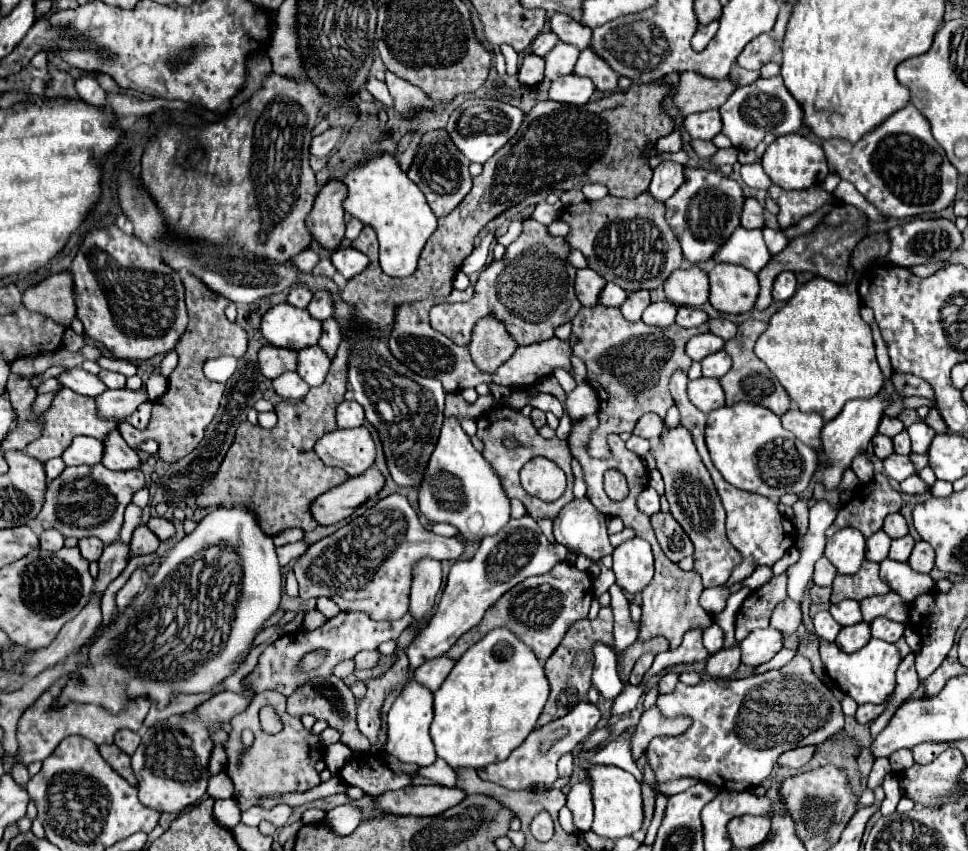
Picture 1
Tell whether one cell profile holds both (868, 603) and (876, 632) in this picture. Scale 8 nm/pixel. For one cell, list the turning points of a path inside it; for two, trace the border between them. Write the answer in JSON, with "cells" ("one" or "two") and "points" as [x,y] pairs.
{"cells":"two","points":[[870,623],[874,619],[885,617],[889,618],[889,620],[894,620],[895,622],[903,623],[906,626]]}

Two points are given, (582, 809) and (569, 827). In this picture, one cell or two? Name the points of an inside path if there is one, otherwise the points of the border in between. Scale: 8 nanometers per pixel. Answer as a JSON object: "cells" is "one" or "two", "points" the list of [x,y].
{"cells":"two","points":[[566,807],[572,812],[572,817],[575,826],[580,830],[580,832]]}

